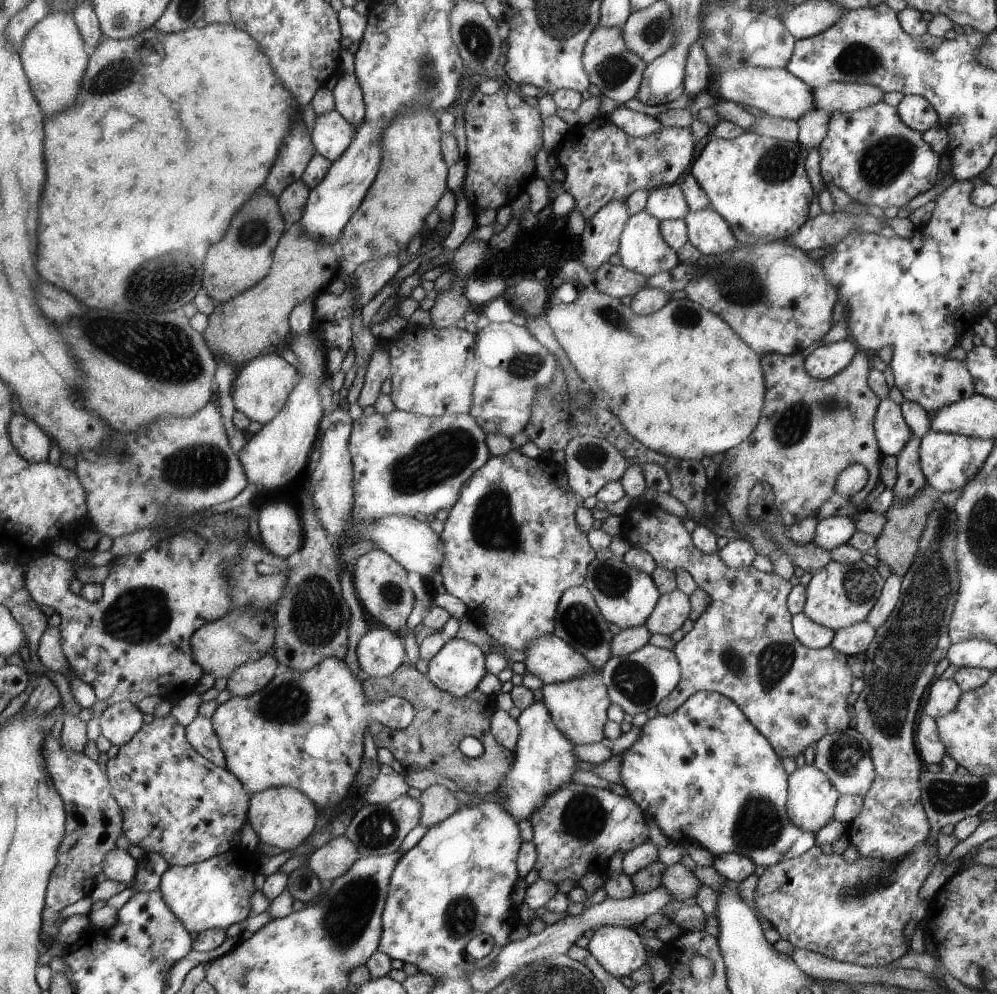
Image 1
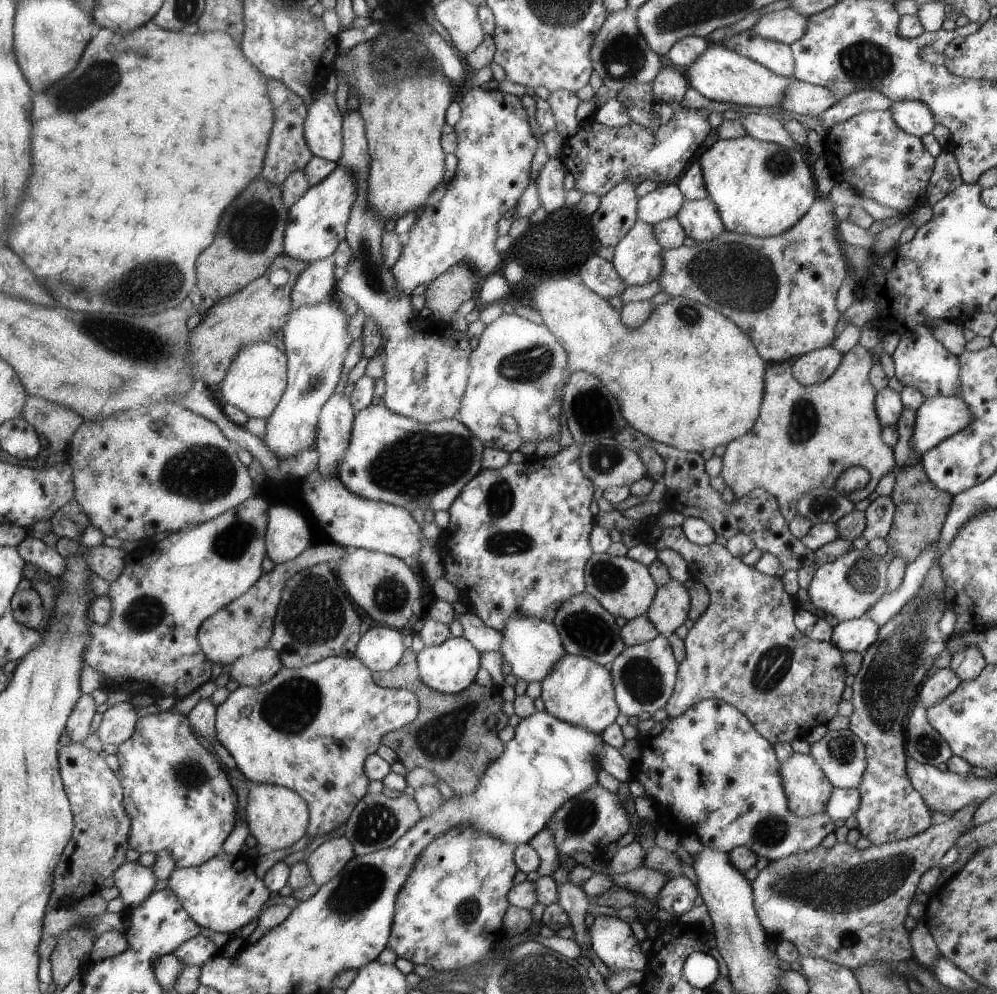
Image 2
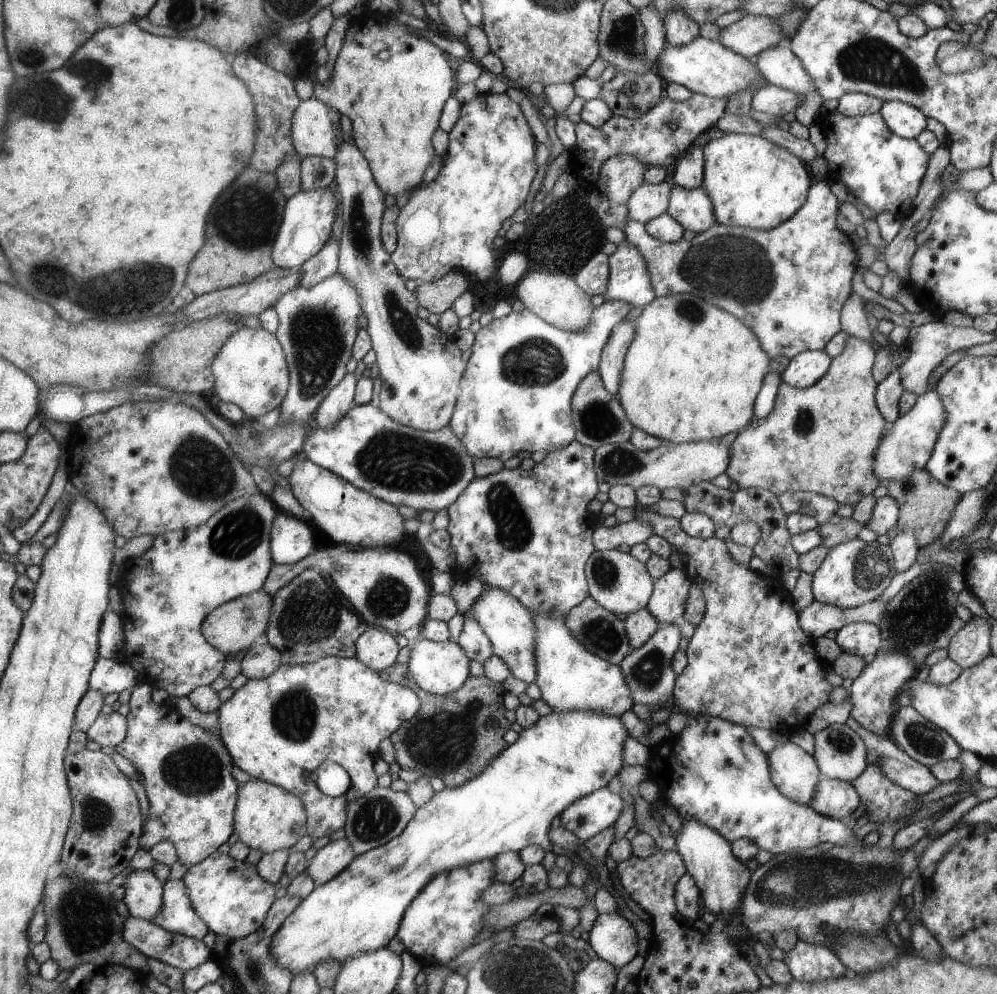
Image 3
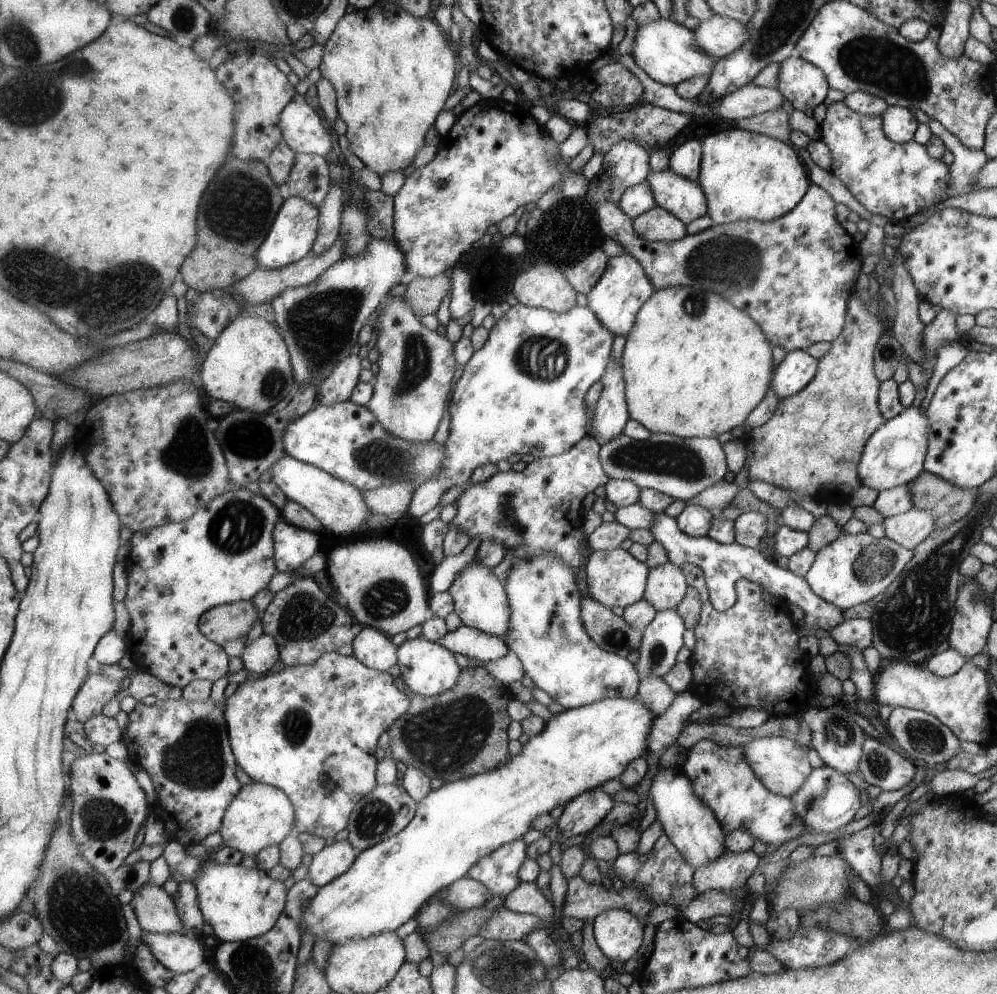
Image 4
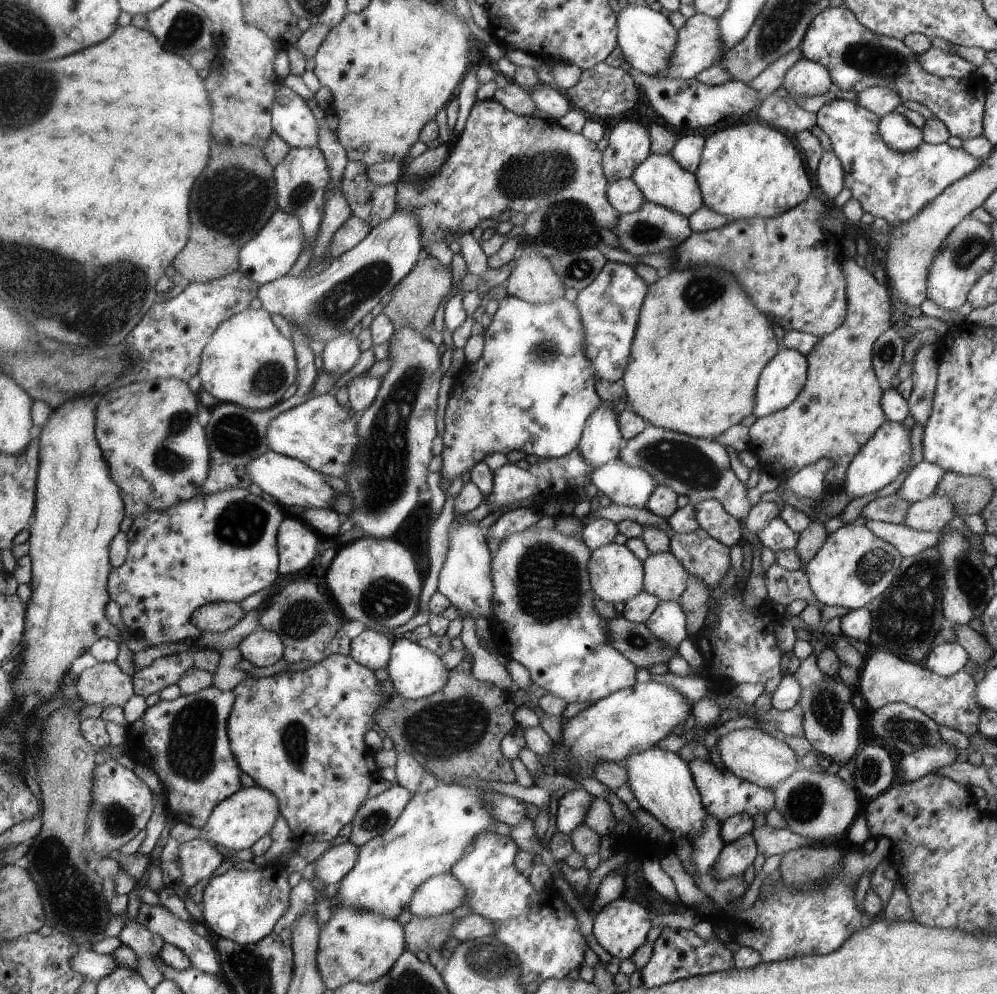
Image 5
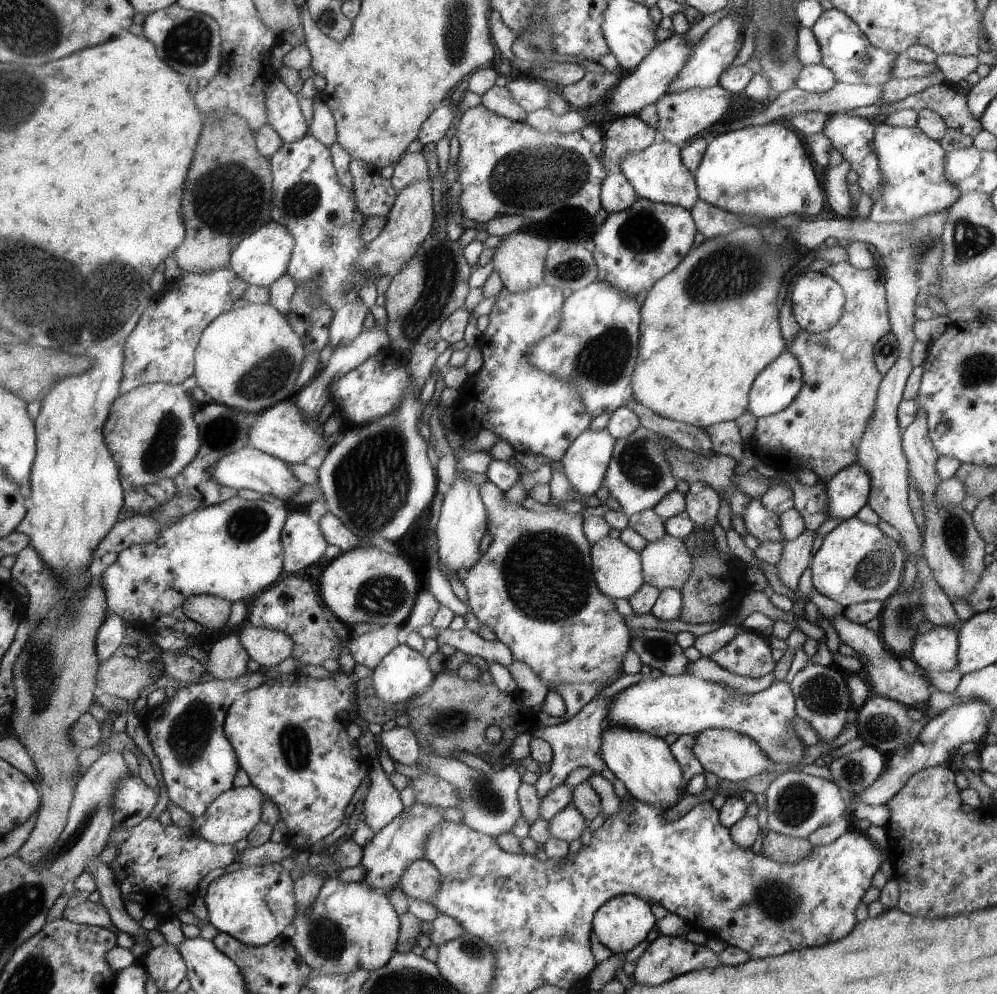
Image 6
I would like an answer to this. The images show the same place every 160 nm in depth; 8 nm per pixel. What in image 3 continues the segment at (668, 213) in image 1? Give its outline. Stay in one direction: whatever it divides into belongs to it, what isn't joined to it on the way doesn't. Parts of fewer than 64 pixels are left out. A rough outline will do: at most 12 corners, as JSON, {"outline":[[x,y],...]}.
{"outline":[[643,181],[627,203],[633,221],[645,224],[669,207],[673,186]]}

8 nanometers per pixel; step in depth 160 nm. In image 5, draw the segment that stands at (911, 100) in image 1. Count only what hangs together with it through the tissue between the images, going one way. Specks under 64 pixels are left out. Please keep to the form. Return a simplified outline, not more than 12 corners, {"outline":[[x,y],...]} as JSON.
{"outline":[[891,111],[878,119],[878,135],[906,153],[922,144],[922,129]]}

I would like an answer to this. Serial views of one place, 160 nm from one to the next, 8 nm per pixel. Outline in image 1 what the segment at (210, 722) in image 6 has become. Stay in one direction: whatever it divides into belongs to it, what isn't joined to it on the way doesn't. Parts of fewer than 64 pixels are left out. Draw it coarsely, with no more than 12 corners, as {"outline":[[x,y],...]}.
{"outline":[[172,715],[108,759],[131,844],[230,851],[253,794]]}

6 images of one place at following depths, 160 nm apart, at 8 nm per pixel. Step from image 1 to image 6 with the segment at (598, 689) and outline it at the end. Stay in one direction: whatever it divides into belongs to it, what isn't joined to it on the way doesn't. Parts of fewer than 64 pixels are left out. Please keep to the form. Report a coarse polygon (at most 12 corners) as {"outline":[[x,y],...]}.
{"outline":[[482,488],[467,606],[540,680],[613,683],[630,628],[581,513]]}

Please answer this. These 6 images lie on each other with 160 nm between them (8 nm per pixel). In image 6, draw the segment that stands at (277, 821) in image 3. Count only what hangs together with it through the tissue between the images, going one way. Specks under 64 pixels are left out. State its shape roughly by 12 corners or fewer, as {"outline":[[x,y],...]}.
{"outline":[[252,783],[227,790],[203,814],[200,837],[247,840],[266,798]]}

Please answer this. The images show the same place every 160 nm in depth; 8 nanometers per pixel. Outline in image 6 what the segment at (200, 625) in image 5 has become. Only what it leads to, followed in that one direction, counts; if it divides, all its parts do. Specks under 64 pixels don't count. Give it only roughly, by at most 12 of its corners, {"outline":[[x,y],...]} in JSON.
{"outline":[[199,594],[183,602],[189,621],[219,630],[229,622],[233,604]]}

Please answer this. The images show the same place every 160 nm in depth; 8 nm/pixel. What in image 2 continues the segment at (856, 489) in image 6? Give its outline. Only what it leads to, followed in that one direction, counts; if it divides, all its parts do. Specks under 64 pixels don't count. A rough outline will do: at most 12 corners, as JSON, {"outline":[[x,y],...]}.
{"outline":[[959,397],[924,398],[910,436],[912,460],[970,423]]}

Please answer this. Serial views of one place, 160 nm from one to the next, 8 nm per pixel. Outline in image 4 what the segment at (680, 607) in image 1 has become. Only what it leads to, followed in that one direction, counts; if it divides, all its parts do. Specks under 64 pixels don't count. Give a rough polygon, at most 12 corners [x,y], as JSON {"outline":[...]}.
{"outline":[[667,561],[649,570],[644,599],[673,610],[685,598],[685,574]]}

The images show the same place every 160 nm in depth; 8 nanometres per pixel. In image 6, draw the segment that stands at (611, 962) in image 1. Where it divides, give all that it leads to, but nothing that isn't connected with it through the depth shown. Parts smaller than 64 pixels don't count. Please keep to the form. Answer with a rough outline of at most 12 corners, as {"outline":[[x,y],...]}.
{"outline":[[619,894],[595,912],[612,954],[629,952],[656,924],[641,897]]}

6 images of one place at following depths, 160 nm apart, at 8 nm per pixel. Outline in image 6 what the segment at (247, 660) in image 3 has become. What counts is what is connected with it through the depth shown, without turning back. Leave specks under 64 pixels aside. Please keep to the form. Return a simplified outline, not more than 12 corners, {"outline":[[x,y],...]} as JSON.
{"outline":[[247,625],[240,638],[260,667],[273,667],[296,651],[294,637]]}

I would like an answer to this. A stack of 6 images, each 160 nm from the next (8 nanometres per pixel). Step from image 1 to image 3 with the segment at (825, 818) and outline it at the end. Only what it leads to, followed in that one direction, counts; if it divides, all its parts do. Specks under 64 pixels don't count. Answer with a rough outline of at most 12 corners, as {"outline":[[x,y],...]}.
{"outline":[[788,740],[767,753],[775,788],[808,805],[821,778]]}

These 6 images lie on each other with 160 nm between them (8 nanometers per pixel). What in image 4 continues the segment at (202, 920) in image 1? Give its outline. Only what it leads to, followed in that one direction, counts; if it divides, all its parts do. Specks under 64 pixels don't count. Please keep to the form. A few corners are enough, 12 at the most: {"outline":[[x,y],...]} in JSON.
{"outline":[[206,858],[193,878],[222,941],[269,932],[288,901],[264,870]]}

